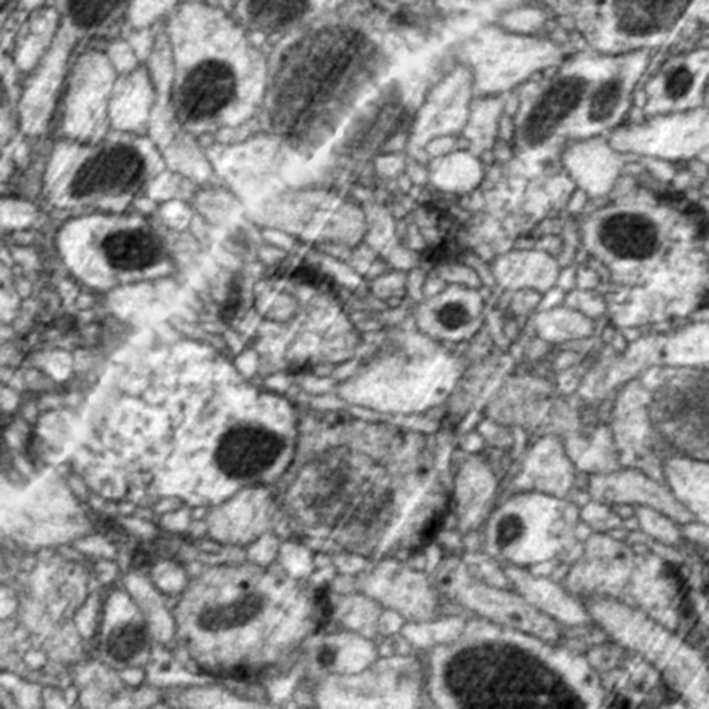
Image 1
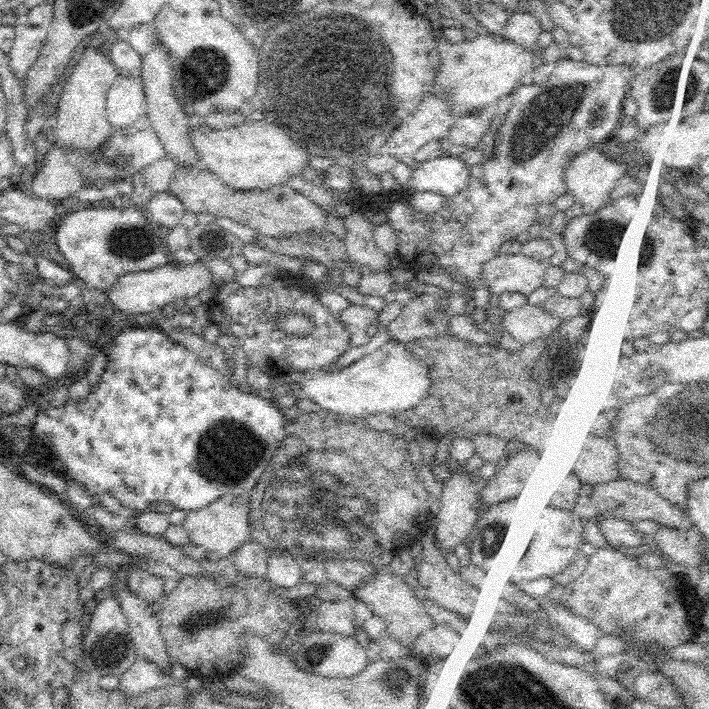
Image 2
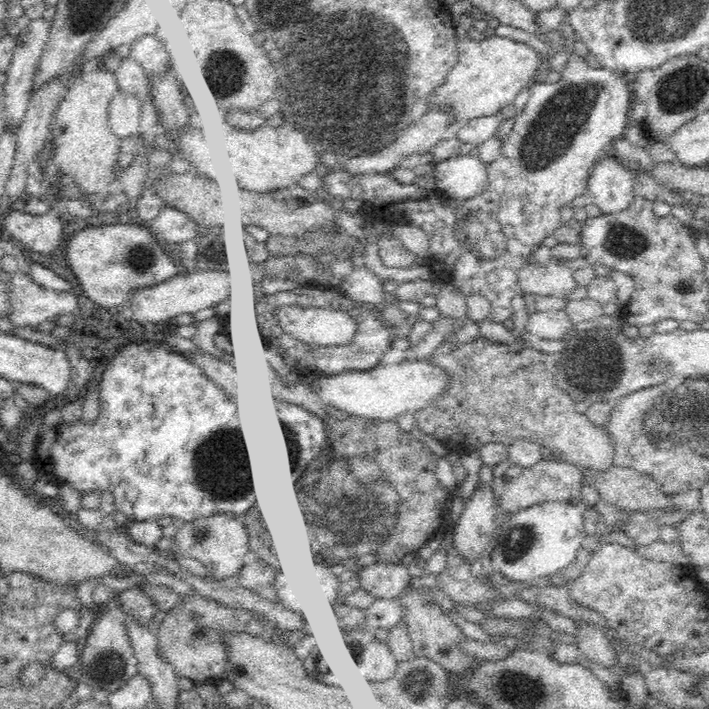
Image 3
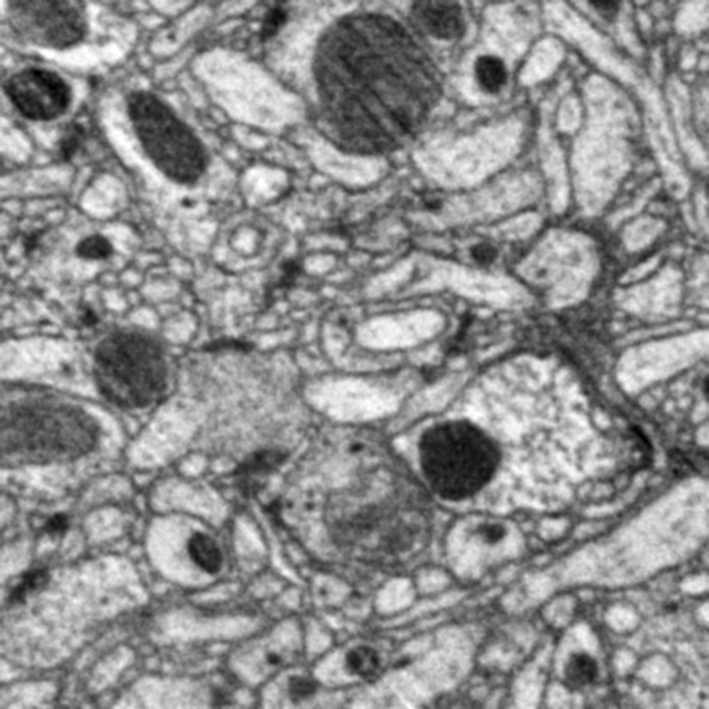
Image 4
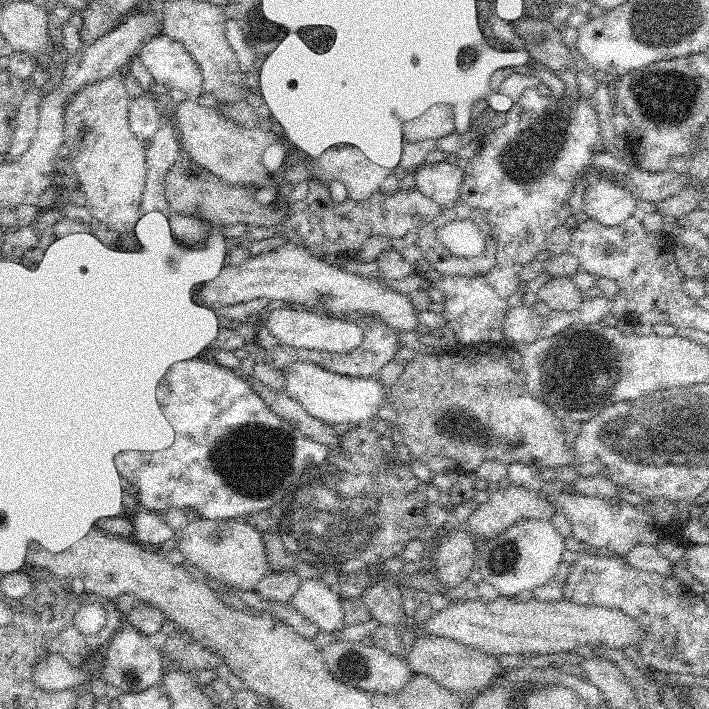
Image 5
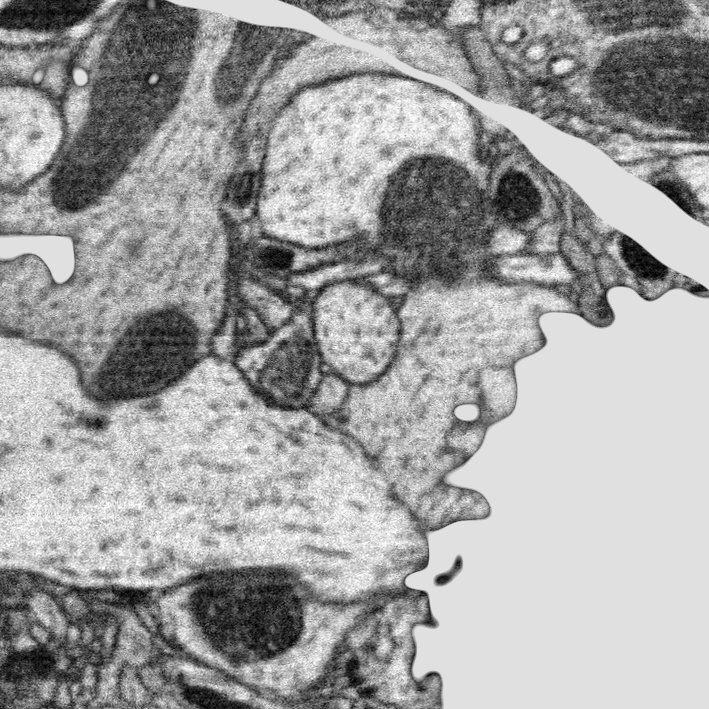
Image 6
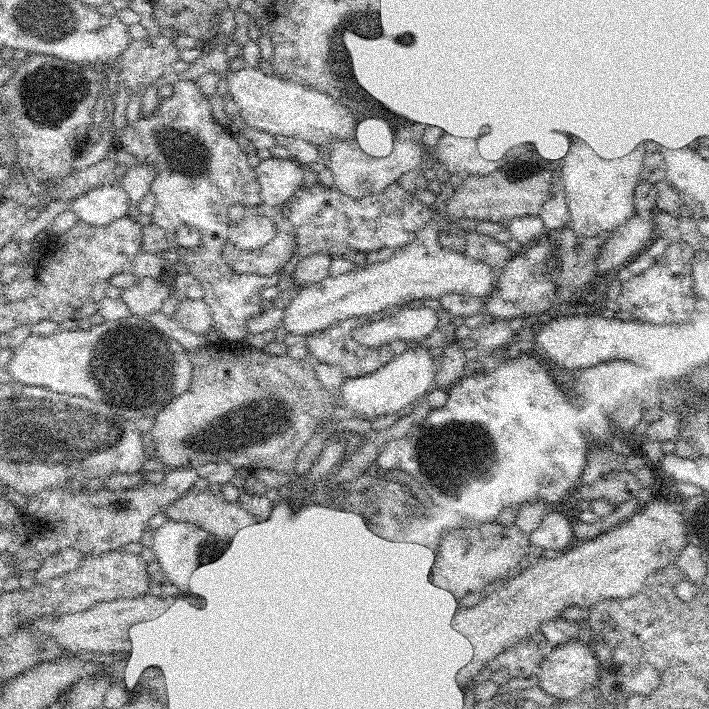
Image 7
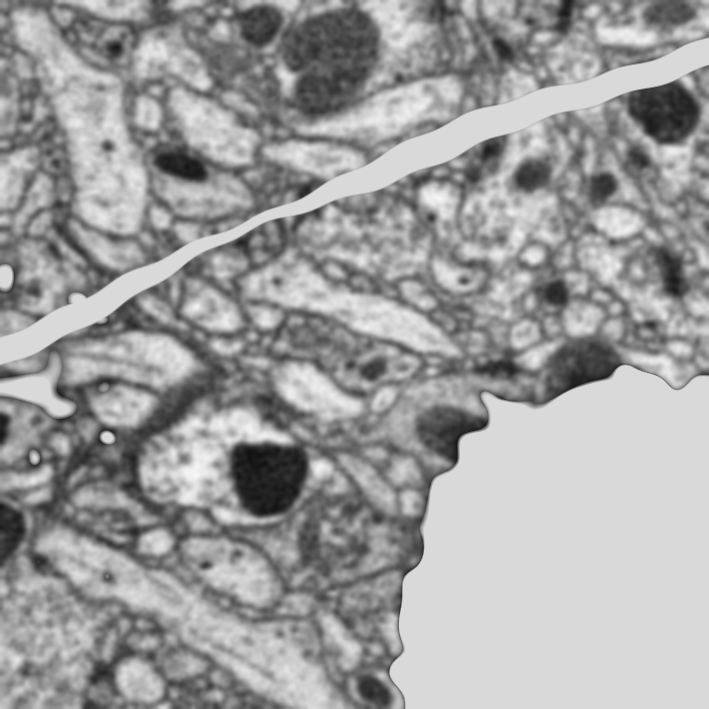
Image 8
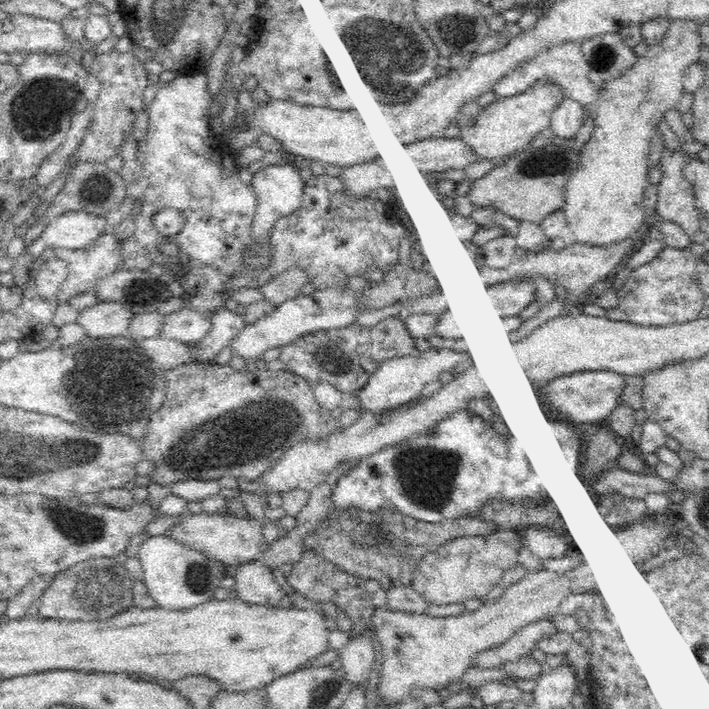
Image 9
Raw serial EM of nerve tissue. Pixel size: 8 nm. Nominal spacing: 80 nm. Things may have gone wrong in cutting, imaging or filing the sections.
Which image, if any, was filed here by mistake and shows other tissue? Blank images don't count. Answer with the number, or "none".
6

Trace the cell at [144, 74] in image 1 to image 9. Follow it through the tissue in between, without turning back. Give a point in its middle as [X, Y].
[567, 118]

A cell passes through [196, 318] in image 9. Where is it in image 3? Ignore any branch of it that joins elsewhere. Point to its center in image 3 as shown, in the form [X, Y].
[548, 326]

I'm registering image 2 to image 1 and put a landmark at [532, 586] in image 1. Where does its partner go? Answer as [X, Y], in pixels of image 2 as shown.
[534, 595]

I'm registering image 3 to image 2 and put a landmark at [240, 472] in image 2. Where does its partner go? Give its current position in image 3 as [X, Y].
[239, 483]

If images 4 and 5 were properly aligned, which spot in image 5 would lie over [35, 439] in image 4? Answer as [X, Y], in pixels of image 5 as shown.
[673, 439]

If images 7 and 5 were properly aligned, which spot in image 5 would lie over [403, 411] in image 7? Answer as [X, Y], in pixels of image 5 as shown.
[311, 415]

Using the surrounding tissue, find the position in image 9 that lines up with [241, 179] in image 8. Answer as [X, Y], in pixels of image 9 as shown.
[478, 175]

